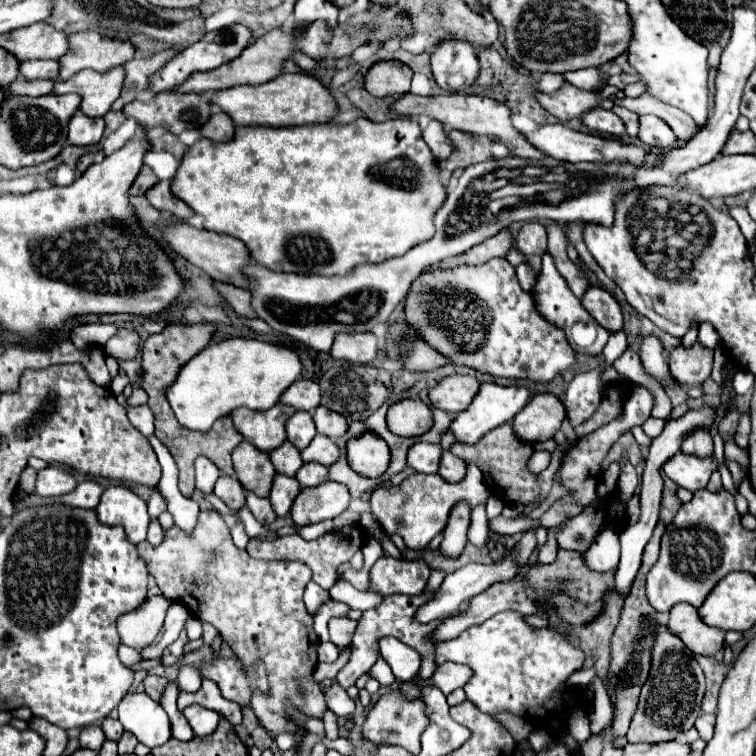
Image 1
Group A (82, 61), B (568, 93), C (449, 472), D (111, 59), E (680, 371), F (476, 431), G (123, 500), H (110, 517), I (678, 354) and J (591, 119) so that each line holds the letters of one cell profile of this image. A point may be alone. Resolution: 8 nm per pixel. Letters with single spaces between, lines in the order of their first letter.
A D
B
C
E I
F
G H
J

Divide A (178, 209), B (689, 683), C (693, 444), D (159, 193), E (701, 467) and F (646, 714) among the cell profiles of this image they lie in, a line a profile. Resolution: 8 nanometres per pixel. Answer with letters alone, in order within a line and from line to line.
A D
B F
C
E

